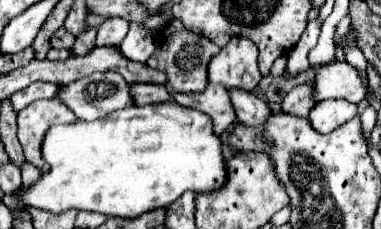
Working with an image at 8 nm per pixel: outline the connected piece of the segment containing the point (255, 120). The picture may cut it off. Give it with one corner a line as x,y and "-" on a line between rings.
229,89
229,97
235,109
237,121
243,125
261,125
261,121
265,121
265,117
269,117
271,113
269,105
251,91

